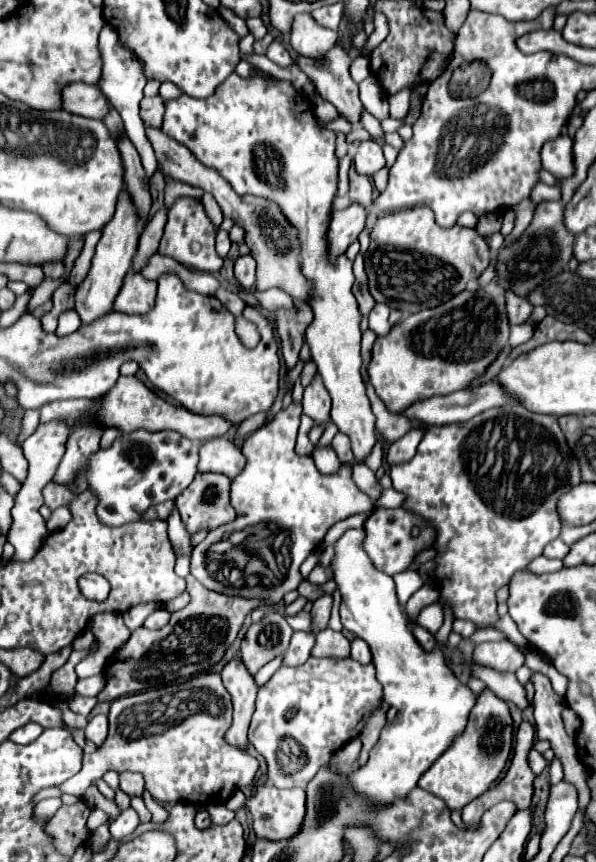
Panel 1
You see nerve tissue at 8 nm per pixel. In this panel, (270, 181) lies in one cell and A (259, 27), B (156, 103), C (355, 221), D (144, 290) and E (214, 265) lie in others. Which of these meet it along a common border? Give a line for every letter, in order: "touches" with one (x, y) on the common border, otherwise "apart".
A: apart
B: touches (164, 113)
C: touches (327, 242)
D: apart
E: apart

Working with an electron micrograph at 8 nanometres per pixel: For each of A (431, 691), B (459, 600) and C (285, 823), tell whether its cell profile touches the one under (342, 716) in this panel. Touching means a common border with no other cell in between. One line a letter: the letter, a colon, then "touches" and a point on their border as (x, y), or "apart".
A: touches (377, 679)
B: apart
C: touches (284, 788)

